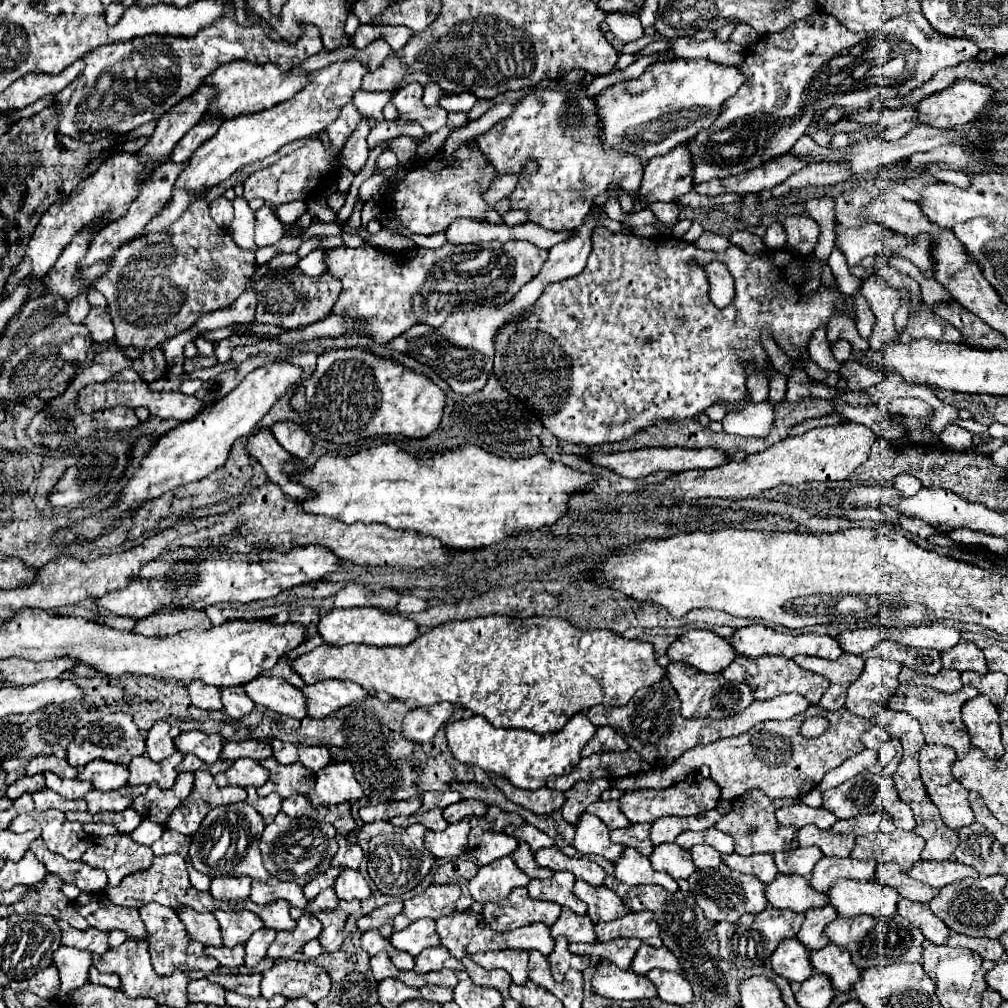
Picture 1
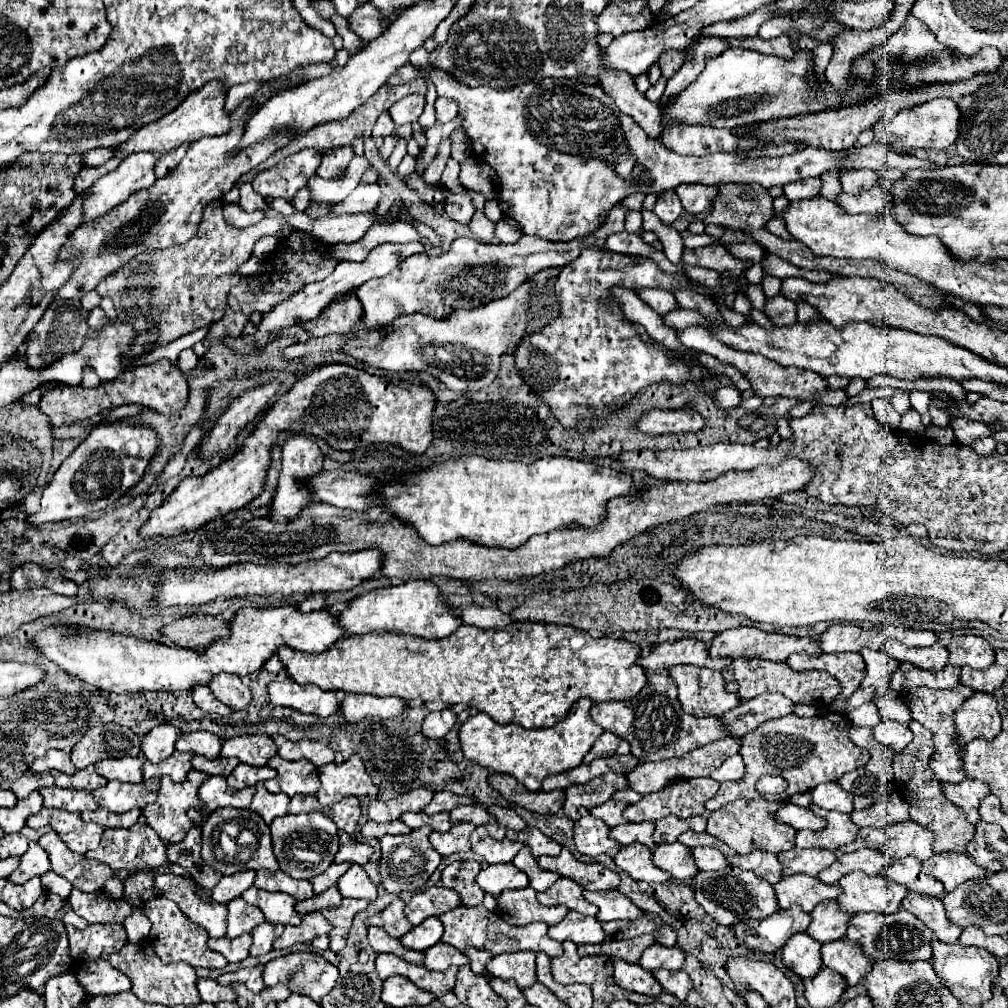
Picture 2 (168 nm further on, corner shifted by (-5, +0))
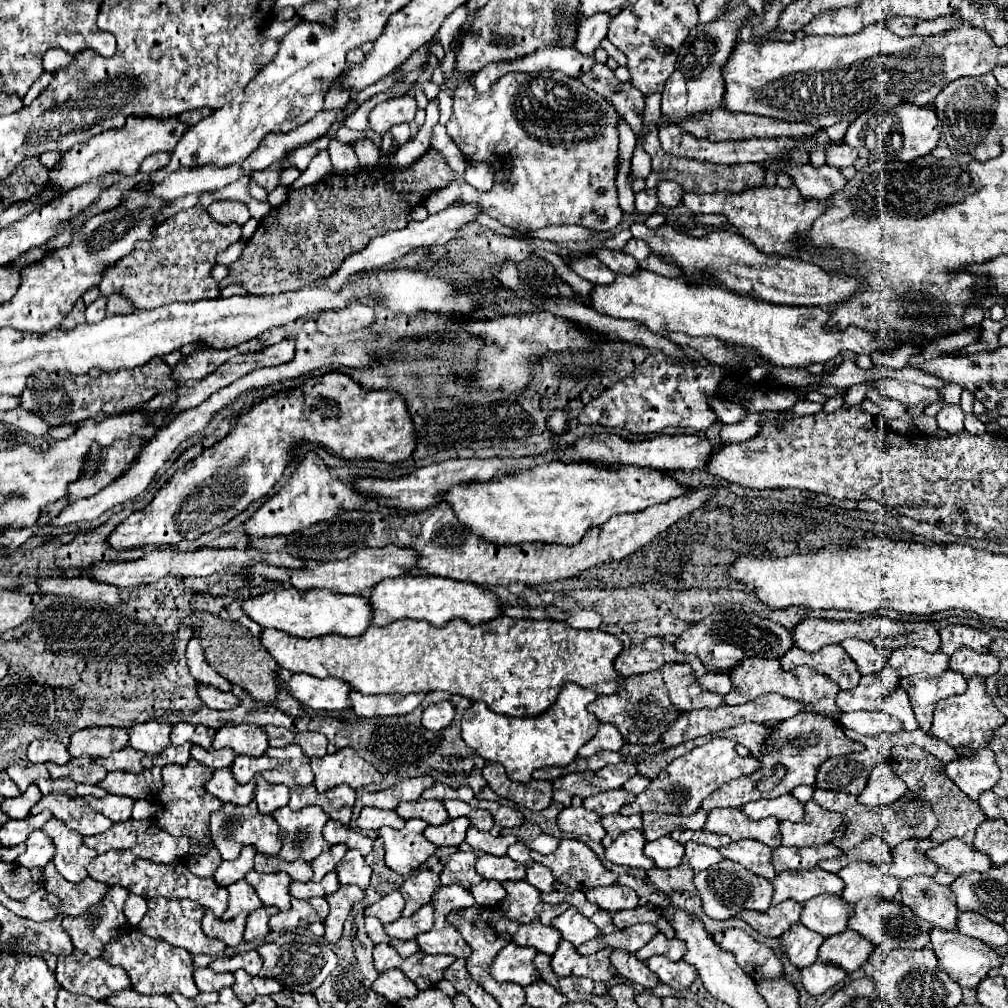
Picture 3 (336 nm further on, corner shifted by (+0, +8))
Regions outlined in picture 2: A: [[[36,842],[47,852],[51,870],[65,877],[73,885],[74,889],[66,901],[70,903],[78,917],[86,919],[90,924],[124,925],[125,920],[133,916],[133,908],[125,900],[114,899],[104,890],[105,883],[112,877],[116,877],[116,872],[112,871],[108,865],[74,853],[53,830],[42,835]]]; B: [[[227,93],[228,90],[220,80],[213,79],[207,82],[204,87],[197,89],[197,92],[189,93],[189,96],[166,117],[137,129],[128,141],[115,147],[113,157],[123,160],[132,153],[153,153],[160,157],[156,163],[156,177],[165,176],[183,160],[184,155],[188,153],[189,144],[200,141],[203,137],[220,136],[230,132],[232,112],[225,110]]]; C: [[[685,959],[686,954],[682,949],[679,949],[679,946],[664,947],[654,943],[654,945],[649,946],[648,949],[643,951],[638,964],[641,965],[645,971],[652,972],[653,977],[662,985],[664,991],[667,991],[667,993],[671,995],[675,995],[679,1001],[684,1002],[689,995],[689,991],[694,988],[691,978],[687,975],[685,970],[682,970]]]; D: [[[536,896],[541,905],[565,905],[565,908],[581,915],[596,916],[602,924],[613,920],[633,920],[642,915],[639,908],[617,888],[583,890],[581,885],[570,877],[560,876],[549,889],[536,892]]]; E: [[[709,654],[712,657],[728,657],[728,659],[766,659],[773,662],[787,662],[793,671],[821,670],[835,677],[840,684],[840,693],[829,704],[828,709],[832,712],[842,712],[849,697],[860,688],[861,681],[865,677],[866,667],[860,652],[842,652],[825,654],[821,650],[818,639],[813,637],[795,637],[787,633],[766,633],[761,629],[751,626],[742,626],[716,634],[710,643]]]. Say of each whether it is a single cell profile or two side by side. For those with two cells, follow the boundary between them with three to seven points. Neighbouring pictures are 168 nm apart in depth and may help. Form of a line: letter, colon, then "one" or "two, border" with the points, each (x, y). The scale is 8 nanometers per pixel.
A: two, border (74, 888), (79, 888), (85, 892), (103, 890)
B: two, border (188, 144), (177, 145), (160, 158)
C: two, border (681, 970), (657, 968), (651, 971)
D: two, border (583, 890), (582, 896), (597, 907), (596, 915)
E: two, border (822, 653), (807, 655), (801, 652), (793, 652), (786, 661)

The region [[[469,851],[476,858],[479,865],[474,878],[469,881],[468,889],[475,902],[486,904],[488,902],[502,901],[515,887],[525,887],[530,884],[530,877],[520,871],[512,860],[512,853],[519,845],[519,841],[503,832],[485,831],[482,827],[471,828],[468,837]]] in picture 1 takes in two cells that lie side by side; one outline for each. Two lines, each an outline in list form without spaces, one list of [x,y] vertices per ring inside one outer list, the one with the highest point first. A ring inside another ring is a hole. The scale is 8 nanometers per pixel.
[[[482,827],[471,828],[468,837],[469,851],[479,866],[489,865],[496,859],[511,856],[519,841],[503,832],[485,831]]]
[[[507,856],[479,866],[476,875],[469,881],[468,889],[475,902],[486,904],[502,901],[515,887],[527,888],[530,880],[516,867],[512,857]]]

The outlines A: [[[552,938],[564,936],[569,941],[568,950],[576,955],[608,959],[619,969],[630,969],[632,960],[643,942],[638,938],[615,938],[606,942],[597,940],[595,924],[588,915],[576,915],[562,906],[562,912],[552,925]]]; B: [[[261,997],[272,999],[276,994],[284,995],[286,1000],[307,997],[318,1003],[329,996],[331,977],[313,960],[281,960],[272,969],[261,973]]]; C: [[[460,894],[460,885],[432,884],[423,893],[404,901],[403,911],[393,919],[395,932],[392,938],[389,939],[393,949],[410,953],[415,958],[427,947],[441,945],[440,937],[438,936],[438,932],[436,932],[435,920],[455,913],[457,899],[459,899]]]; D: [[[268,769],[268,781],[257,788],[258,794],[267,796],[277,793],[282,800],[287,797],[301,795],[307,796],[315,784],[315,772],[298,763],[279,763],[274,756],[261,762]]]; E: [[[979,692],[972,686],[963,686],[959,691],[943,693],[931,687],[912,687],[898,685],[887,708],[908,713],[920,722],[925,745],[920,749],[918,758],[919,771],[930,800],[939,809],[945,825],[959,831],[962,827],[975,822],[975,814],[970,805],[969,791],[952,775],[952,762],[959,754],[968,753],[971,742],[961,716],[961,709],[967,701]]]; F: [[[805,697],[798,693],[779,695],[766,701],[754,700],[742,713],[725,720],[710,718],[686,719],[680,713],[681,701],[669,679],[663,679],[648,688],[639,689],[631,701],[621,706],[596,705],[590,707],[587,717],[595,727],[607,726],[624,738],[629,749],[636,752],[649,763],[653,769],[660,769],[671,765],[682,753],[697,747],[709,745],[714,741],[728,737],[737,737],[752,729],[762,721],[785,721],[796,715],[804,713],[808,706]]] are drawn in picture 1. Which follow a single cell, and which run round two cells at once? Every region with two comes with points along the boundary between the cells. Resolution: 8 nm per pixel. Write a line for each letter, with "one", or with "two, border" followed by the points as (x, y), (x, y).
A: two, border (597, 940), (583, 942), (569, 943)
B: one
C: two, border (434, 920), (423, 917), (395, 931)
D: one
E: two, border (925, 744), (944, 744), (949, 746), (957, 755)
F: one

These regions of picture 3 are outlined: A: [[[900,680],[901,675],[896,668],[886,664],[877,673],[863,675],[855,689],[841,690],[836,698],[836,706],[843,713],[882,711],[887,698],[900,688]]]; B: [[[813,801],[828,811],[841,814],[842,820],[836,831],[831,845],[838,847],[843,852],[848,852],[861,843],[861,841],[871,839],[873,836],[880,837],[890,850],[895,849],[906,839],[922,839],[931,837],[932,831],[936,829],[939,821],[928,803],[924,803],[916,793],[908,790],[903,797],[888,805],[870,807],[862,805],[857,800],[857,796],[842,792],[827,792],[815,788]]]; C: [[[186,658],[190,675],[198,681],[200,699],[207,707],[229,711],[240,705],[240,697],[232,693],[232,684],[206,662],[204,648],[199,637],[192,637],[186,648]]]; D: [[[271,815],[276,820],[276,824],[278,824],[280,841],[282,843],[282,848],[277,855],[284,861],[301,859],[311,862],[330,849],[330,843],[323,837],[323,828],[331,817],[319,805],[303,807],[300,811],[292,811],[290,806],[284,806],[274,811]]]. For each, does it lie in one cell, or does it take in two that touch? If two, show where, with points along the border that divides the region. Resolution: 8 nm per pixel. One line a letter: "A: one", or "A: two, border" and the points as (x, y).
A: one
B: one
C: two, border (199, 684), (209, 684), (220, 689), (231, 690)
D: one

